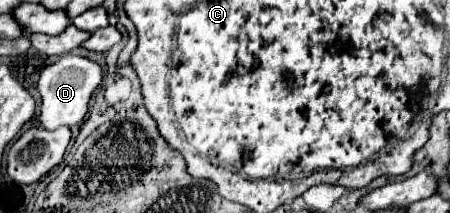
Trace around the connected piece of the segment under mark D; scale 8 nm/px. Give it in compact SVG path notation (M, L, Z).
M65 54L55 64L43 68L39 84L37 84L41 100L43 100L41 116L39 116L41 126L47 130L55 130L59 126L75 126L75 124L83 122L83 118L89 110L91 94L101 86L103 78L105 78L103 68L85 56Z

